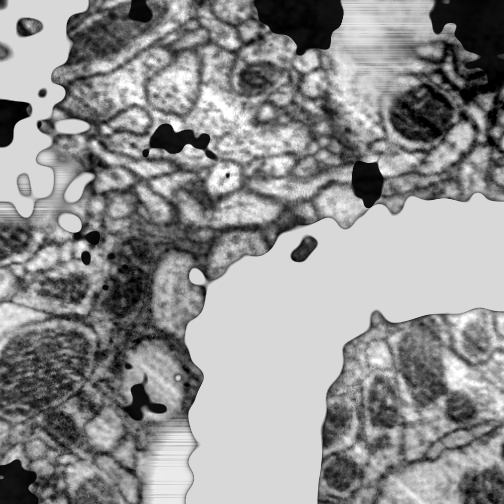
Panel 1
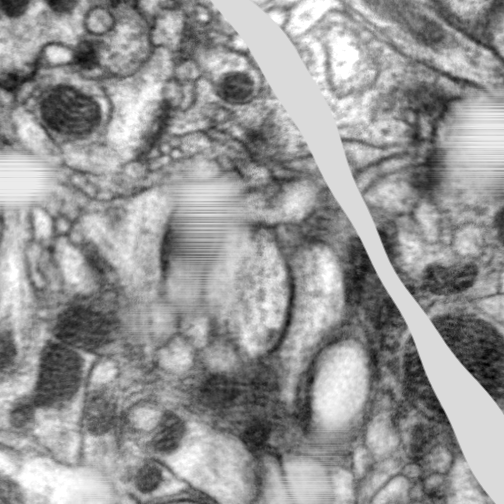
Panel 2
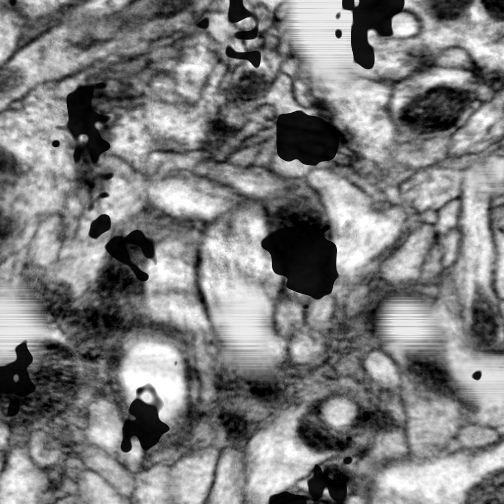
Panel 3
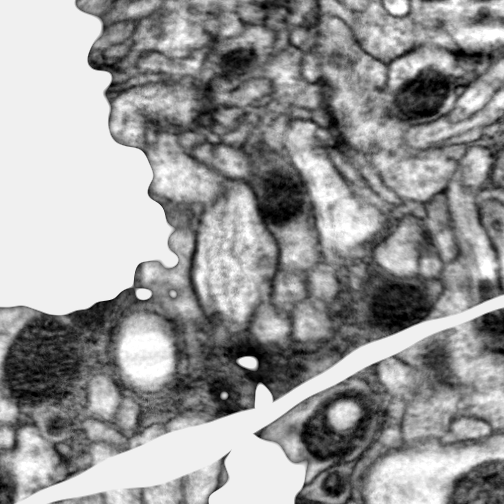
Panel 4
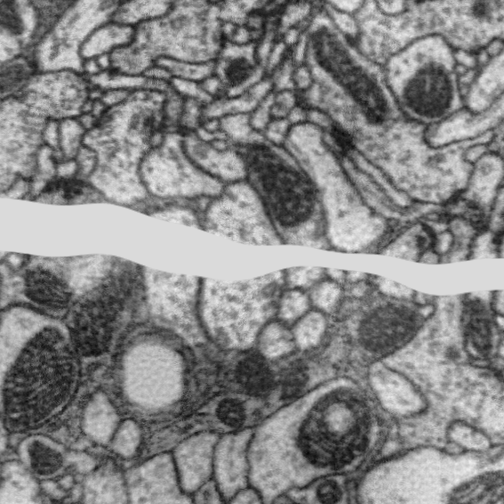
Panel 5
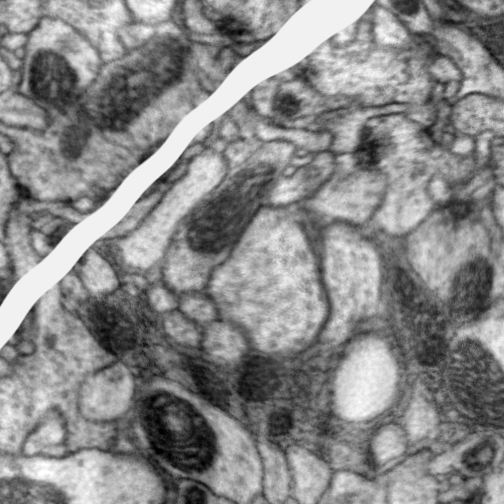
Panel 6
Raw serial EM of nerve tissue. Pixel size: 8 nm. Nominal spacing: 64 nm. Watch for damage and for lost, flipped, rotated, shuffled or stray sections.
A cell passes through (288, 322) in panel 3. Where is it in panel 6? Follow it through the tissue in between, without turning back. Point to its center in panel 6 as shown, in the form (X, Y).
(197, 307)

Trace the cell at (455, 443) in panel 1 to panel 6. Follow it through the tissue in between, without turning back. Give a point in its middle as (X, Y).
(54, 431)

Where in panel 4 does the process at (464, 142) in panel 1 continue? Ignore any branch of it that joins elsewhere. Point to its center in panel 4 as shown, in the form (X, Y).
(476, 94)

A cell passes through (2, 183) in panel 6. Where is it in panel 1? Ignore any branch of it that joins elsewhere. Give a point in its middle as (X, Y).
(503, 177)

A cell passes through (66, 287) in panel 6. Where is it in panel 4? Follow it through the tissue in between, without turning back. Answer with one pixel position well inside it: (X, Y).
(430, 262)

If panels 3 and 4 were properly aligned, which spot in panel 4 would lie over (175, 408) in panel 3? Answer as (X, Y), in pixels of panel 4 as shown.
(164, 382)

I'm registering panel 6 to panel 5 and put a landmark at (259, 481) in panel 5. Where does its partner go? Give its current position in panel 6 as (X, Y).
(253, 497)

